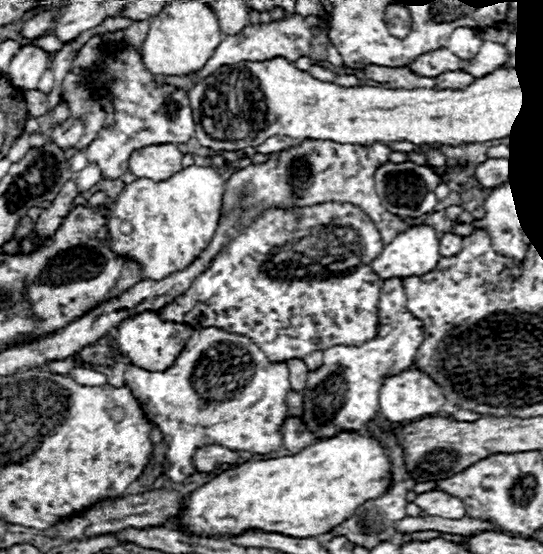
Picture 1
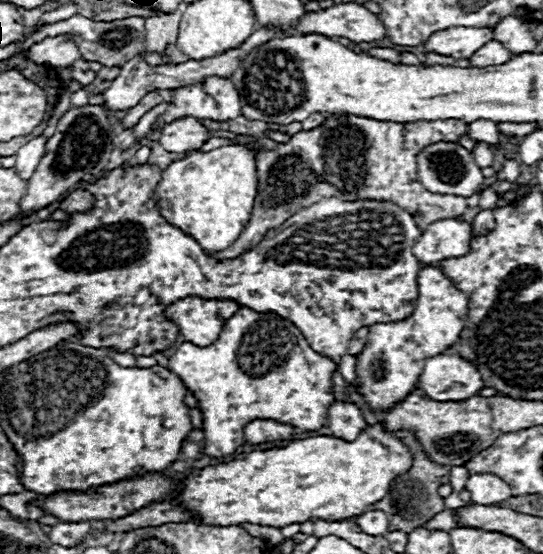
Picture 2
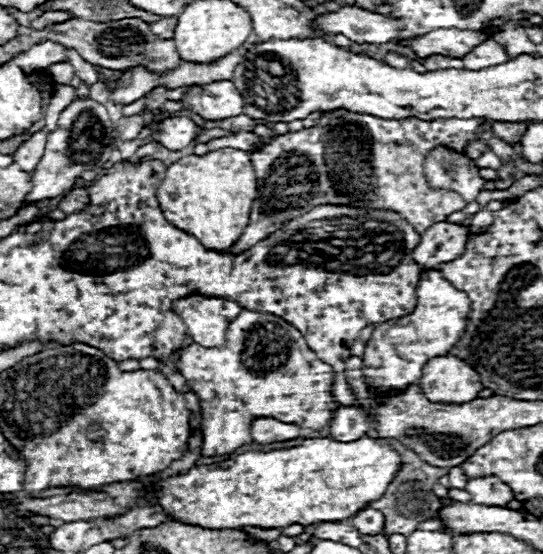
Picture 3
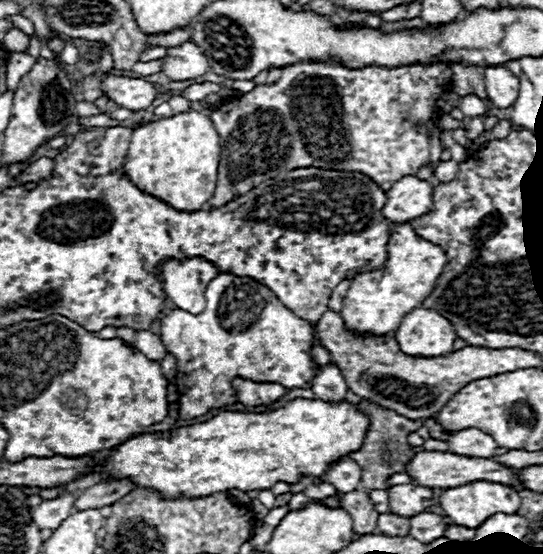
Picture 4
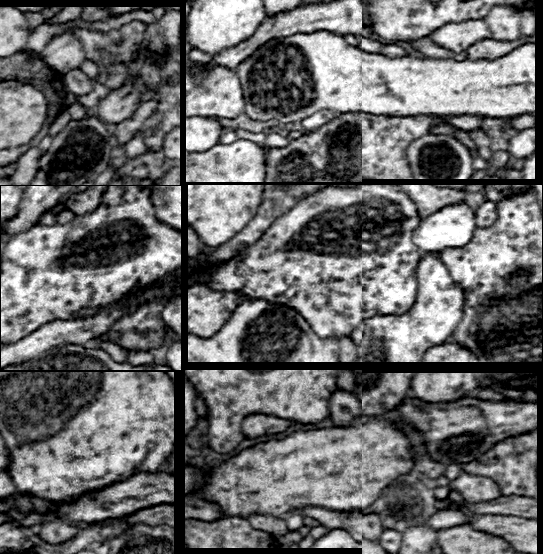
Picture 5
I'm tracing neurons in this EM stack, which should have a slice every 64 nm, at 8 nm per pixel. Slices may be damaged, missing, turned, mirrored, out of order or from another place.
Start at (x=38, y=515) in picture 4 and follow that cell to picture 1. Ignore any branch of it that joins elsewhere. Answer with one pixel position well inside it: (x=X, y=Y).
(x=21, y=553)

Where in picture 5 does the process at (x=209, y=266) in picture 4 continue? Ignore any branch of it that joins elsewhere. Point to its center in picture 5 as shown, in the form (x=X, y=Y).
(x=200, y=311)

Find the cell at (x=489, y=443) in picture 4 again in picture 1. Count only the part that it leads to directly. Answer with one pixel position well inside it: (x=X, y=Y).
(x=442, y=505)

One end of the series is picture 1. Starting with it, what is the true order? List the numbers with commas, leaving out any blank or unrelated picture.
1, 5, 2, 3, 4

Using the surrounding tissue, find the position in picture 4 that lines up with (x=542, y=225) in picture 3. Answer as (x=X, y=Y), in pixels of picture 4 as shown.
(x=510, y=172)

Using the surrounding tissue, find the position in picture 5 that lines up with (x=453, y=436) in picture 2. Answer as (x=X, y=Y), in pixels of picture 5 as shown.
(x=446, y=439)

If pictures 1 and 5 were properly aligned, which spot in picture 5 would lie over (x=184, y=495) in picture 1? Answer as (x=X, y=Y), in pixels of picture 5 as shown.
(x=227, y=464)

